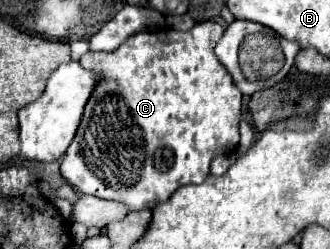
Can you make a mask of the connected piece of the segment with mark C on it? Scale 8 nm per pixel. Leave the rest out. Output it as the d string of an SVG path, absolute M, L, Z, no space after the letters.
M203 21L197 23L191 31L173 31L173 29L163 29L163 31L141 31L135 33L133 37L127 37L125 43L121 43L117 47L117 51L113 53L93 53L87 51L79 63L83 69L93 71L99 75L97 85L85 105L83 111L83 119L81 125L75 133L75 139L71 141L67 153L61 159L61 175L65 177L65 181L79 193L87 193L87 195L95 195L101 199L109 199L109 201L121 201L129 211L141 211L141 209L153 209L159 203L165 203L171 193L185 185L185 183L203 183L205 177L209 175L209 165L217 155L223 153L231 153L237 149L239 145L239 119L241 119L241 91L233 85L231 75L227 73L227 69L217 61L213 47L217 45L217 41L223 37L225 29L215 23L215 21Z

